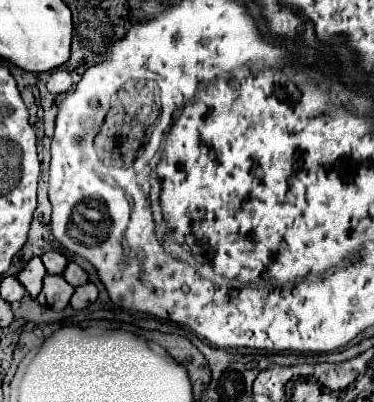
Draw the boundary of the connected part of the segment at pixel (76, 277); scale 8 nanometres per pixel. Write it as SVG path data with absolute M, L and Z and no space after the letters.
M68 262L68 266L66 266L66 270L62 272L62 276L64 276L66 282L68 282L70 286L74 286L74 288L78 288L78 286L82 286L82 284L88 282L88 274L86 274L78 264L74 264L74 262Z

